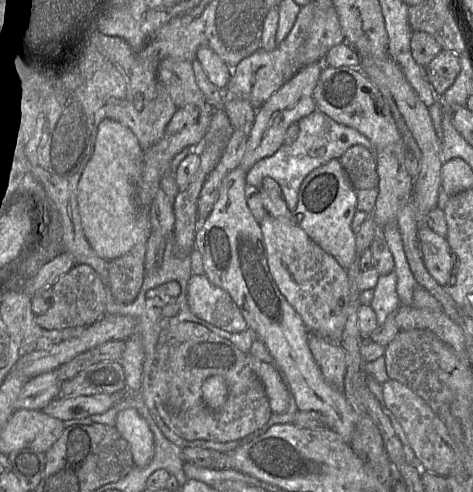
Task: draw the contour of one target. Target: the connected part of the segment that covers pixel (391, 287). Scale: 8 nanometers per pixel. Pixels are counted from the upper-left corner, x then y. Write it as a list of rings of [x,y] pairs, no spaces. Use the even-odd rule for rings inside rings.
[[[390,272],[380,275],[375,286],[371,308],[376,313],[377,324],[382,325],[392,313],[395,313],[400,307],[400,300],[396,291],[397,277]]]

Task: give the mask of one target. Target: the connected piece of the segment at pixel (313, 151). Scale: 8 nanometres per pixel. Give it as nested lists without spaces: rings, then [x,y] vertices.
[[[316,110],[298,122],[299,136],[292,144],[283,144],[272,156],[258,161],[247,173],[247,184],[262,188],[263,179],[270,177],[280,186],[282,197],[290,211],[294,212],[298,202],[298,192],[303,180],[313,170],[332,159],[339,159],[347,149],[362,145],[372,152],[376,150],[371,141],[358,130],[340,124],[328,115]]]

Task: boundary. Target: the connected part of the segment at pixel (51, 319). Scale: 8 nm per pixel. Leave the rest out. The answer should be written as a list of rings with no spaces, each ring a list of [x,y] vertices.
[[[75,264],[51,287],[53,303],[48,311],[36,316],[36,323],[46,330],[87,327],[105,314],[106,292],[98,274],[86,264]]]

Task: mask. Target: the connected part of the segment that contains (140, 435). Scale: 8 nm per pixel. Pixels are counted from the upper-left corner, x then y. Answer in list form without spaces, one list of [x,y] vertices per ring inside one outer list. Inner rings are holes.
[[[134,407],[118,412],[115,428],[128,442],[134,466],[147,466],[154,456],[154,436],[147,421]]]

